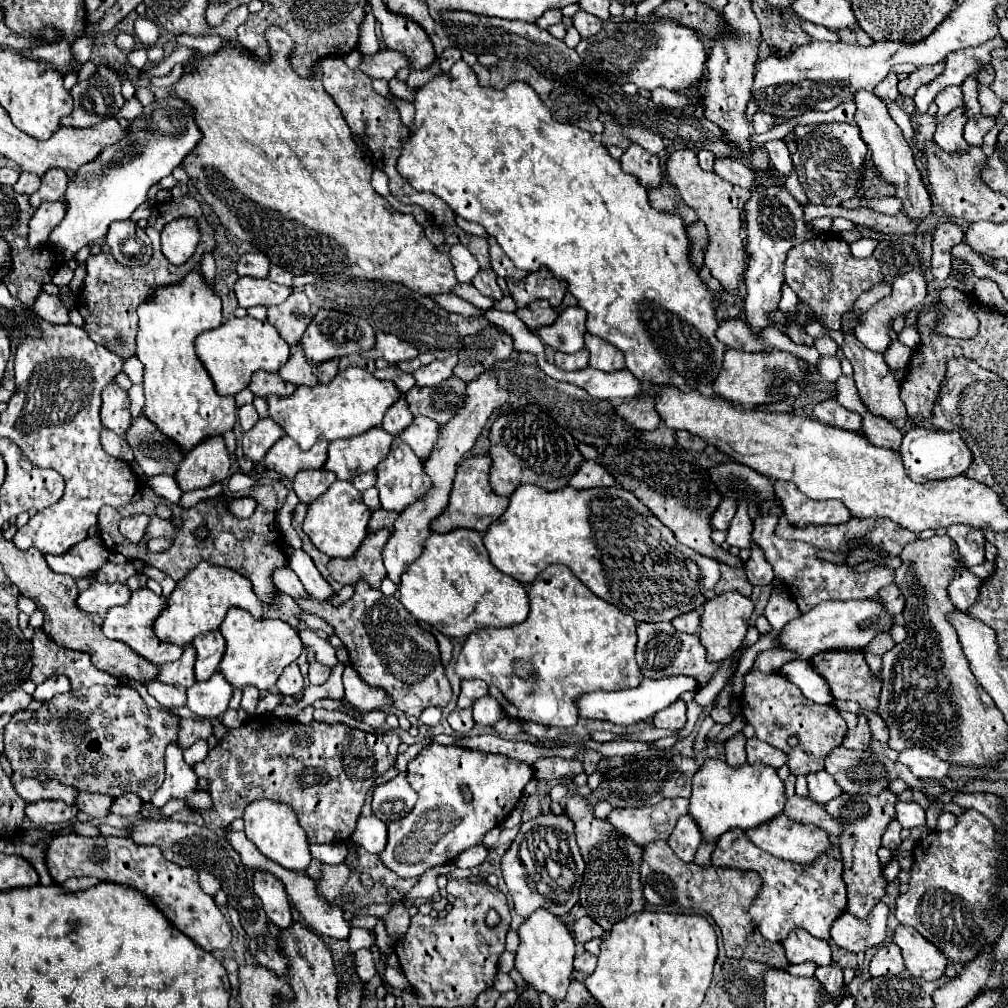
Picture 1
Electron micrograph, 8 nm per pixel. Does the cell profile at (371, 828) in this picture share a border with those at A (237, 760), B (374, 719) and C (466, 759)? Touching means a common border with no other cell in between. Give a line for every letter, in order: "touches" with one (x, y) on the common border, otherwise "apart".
A: touches (354, 829)
B: apart
C: touches (386, 840)

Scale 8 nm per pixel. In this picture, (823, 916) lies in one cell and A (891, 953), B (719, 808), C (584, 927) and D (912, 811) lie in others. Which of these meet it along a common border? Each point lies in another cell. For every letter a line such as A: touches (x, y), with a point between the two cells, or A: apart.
A: apart
B: touches (729, 831)
C: apart
D: apart

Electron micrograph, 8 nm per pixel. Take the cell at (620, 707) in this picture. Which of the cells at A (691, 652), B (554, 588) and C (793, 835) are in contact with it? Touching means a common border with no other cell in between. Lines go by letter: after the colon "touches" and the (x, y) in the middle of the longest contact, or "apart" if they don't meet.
A: touches (676, 675)
B: touches (605, 691)
C: apart

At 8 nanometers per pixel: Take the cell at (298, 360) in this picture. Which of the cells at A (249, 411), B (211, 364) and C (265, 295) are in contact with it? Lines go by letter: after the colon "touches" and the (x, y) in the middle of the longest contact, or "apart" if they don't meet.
A: apart
B: touches (286, 361)
C: apart

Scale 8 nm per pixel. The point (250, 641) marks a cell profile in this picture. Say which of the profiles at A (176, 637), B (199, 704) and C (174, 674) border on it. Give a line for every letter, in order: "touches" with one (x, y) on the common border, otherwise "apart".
A: touches (241, 609)
B: touches (225, 679)
C: apart

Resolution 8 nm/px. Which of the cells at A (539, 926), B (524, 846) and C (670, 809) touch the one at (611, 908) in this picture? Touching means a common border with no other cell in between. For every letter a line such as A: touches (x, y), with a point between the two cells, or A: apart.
A: apart
B: touches (580, 853)
C: touches (623, 834)

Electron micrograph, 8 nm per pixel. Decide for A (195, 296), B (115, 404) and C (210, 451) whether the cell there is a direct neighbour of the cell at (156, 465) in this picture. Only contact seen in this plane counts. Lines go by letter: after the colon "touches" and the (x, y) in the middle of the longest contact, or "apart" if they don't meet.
A: touches (162, 433)
B: touches (127, 430)
C: touches (179, 464)

